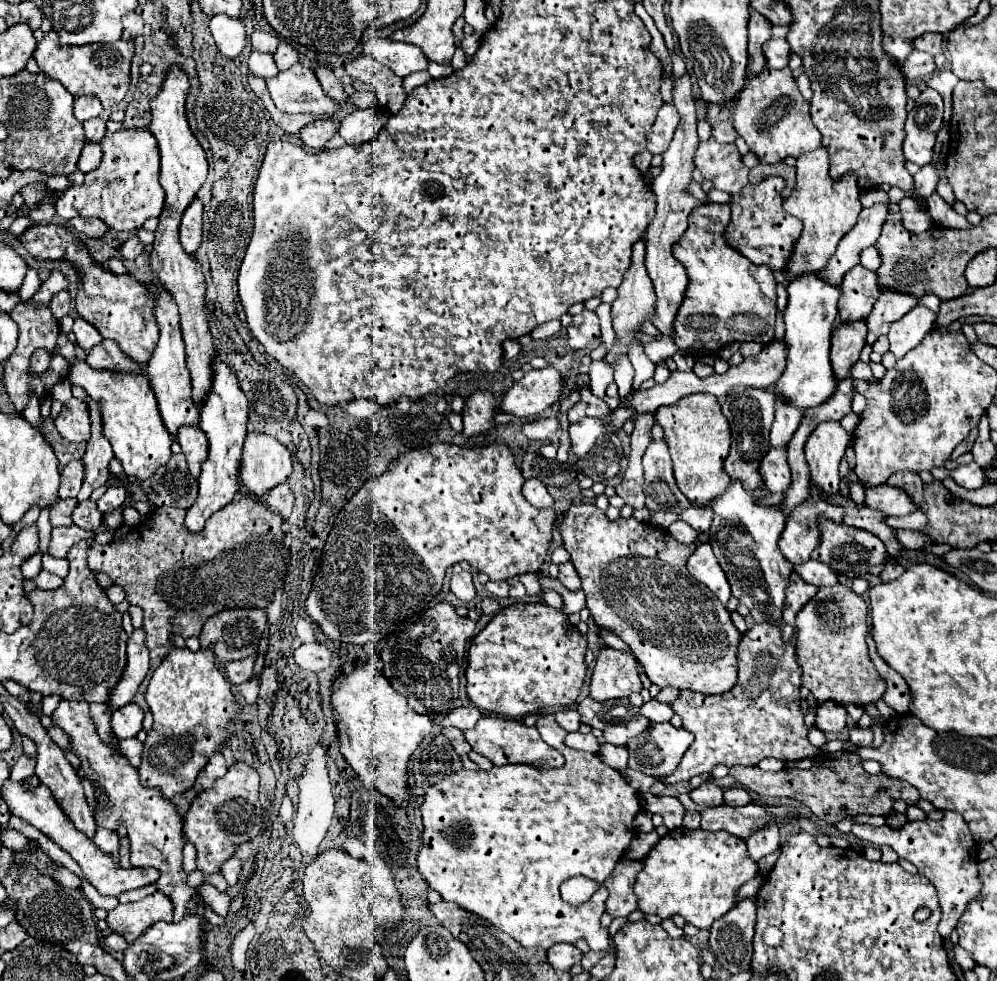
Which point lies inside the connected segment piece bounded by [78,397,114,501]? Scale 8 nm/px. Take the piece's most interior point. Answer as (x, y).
(98, 455)

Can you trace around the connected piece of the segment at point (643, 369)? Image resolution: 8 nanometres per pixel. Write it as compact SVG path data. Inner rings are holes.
M630 347L630 361L632 361L632 367L634 367L634 383L632 383L632 393L622 399L622 405L624 405L624 407L630 405L636 389L638 389L646 379L652 379L652 377L654 377L654 369L656 369L656 365L646 357L646 353L644 353L642 347Z

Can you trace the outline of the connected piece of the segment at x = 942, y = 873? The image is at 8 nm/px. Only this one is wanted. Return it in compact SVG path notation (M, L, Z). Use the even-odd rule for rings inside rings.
M944 811L944 817L940 821L932 821L932 819L908 821L902 829L892 829L888 825L876 827L870 823L854 823L852 833L864 841L870 841L876 847L890 845L900 859L906 859L918 867L918 873L924 875L936 887L936 893L938 893L938 901L942 909L938 931L944 939L950 937L950 931L956 927L968 901L974 899L980 891L980 881L976 871L978 845L972 839L972 833L968 831L968 825L964 823L964 819L960 819L956 811Z

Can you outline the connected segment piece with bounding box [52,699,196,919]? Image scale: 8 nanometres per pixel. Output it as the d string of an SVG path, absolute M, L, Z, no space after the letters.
M60 701L56 711L52 713L52 723L56 723L60 729L64 729L72 739L72 749L82 761L82 767L78 771L80 777L90 779L92 783L98 781L104 785L108 795L108 805L98 805L96 825L118 829L120 823L128 827L128 837L132 843L130 861L138 867L156 867L162 875L156 881L158 891L166 893L174 903L174 919L182 919L186 911L186 901L196 895L196 889L186 885L186 873L182 869L182 821L176 813L176 807L160 795L160 789L148 789L142 787L138 769L134 769L128 759L124 759L120 753L114 755L108 745L104 745L94 729L94 723L88 713L88 703L72 703L72 701Z

